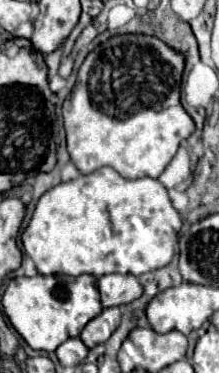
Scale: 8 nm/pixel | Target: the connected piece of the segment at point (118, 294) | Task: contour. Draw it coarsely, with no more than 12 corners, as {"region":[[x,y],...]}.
{"region":[[103,275],[97,285],[103,307],[141,297],[135,275]]}

